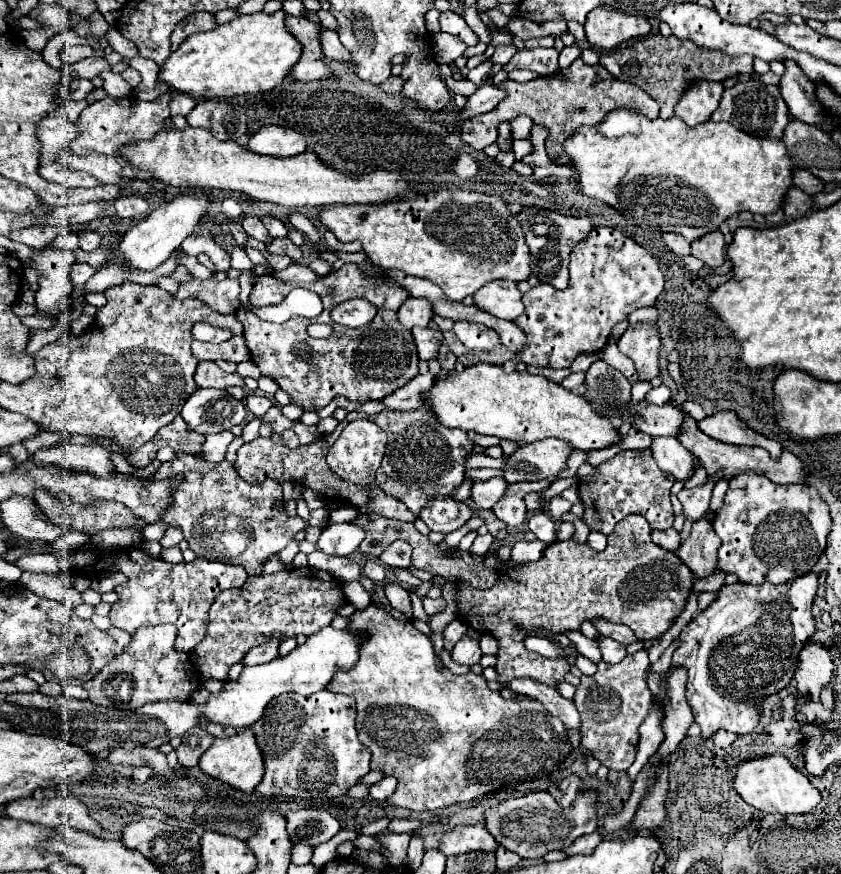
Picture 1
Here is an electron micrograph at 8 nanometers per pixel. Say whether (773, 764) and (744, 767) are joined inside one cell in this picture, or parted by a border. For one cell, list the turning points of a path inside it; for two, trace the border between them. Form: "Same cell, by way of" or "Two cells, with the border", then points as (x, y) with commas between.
Same cell, by way of (758, 765)

